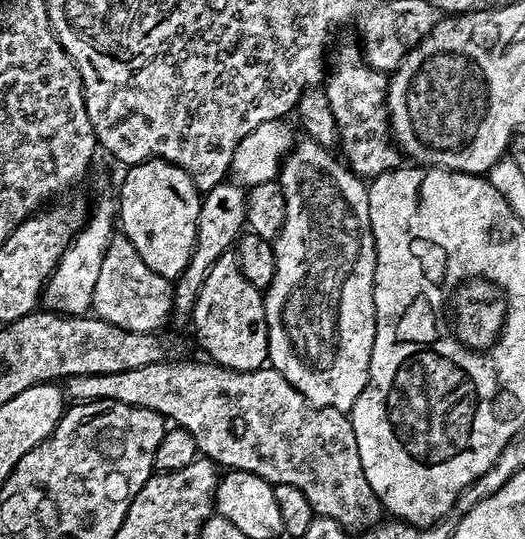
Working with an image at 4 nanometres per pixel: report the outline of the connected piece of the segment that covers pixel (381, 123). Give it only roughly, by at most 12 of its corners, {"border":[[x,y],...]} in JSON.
{"border":[[360,45],[332,55],[323,89],[344,161],[365,180],[402,165],[389,78]]}

